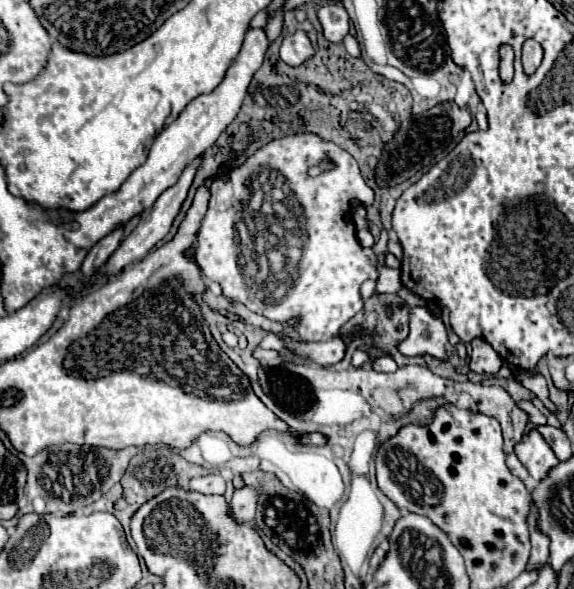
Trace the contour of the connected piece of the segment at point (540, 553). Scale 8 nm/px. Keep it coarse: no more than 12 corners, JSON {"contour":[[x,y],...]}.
{"contour":[[535,509],[529,515],[531,555],[527,571],[549,561],[547,537],[535,529]]}

